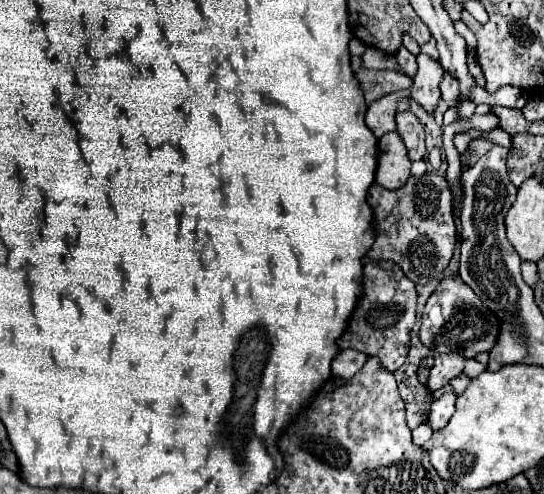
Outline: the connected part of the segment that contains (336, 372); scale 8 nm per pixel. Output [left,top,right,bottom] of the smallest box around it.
[332,350,368,378]

